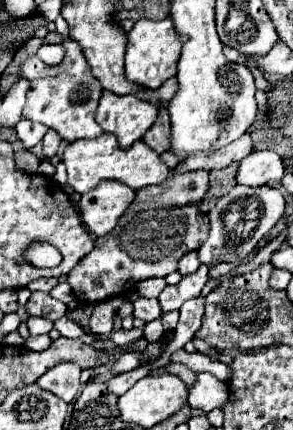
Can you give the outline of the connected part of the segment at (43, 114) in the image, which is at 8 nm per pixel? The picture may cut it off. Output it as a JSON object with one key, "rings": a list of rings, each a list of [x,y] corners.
{"rings":[[[61,16],[55,20],[55,32],[61,34],[63,38],[61,44],[65,48],[65,56],[59,64],[49,66],[47,76],[31,80],[31,88],[27,92],[27,104],[23,108],[23,118],[41,122],[47,128],[53,128],[65,142],[75,142],[81,138],[97,138],[103,134],[103,128],[95,122],[95,110],[97,110],[103,86],[101,82],[97,82],[97,78],[93,78],[89,64],[85,62],[85,56],[81,54],[81,48],[75,42],[71,42],[69,30]]]}

